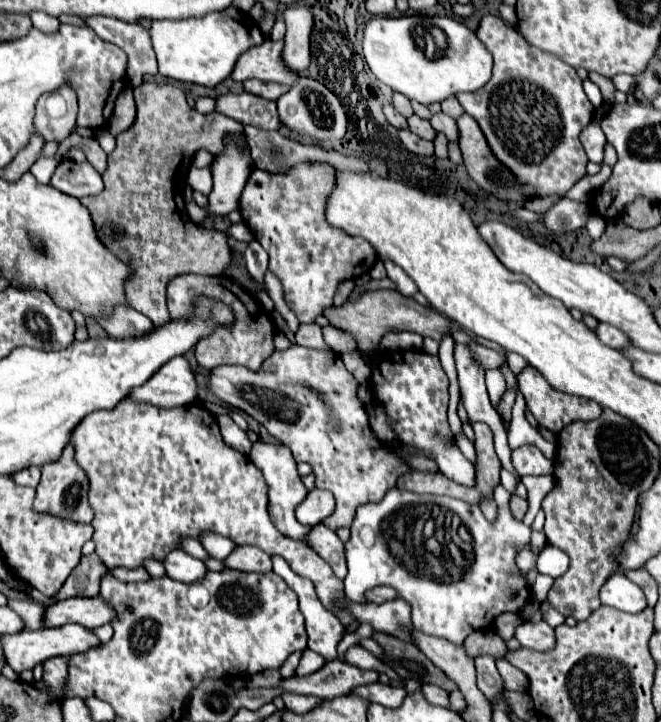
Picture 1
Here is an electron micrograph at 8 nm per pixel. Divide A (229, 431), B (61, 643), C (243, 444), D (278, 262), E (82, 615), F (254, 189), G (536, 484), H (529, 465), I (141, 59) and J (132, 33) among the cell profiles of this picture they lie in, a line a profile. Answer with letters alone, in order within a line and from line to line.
A C
B
D F
E
G
H
I J

